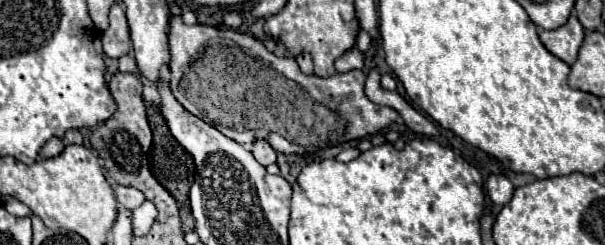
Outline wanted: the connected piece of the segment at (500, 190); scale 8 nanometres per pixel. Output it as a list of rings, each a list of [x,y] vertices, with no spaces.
[[[489,176],[485,180],[485,189],[489,198],[501,206],[507,204],[507,200],[513,196],[513,184],[507,176]]]

